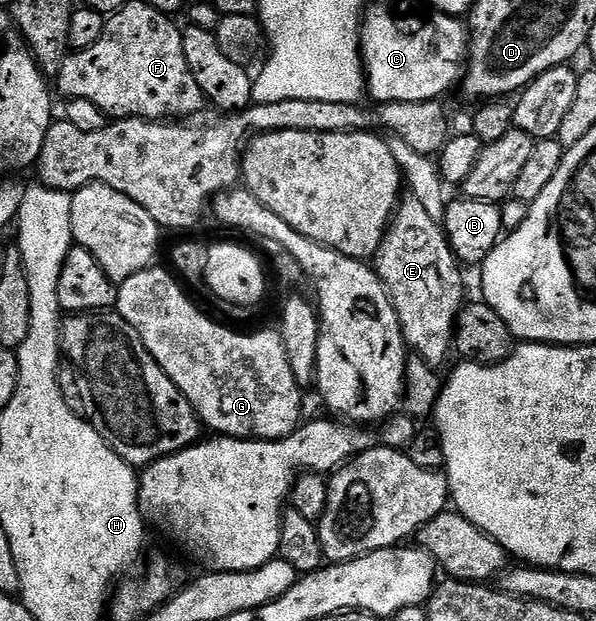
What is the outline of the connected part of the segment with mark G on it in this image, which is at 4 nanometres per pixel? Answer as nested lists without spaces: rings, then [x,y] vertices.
[[[157,268],[139,271],[118,284],[116,312],[139,331],[155,363],[179,387],[202,422],[222,437],[255,441],[280,441],[294,433],[303,421],[303,389],[287,363],[280,332],[236,333],[212,321],[193,306],[182,282],[168,268]]]

